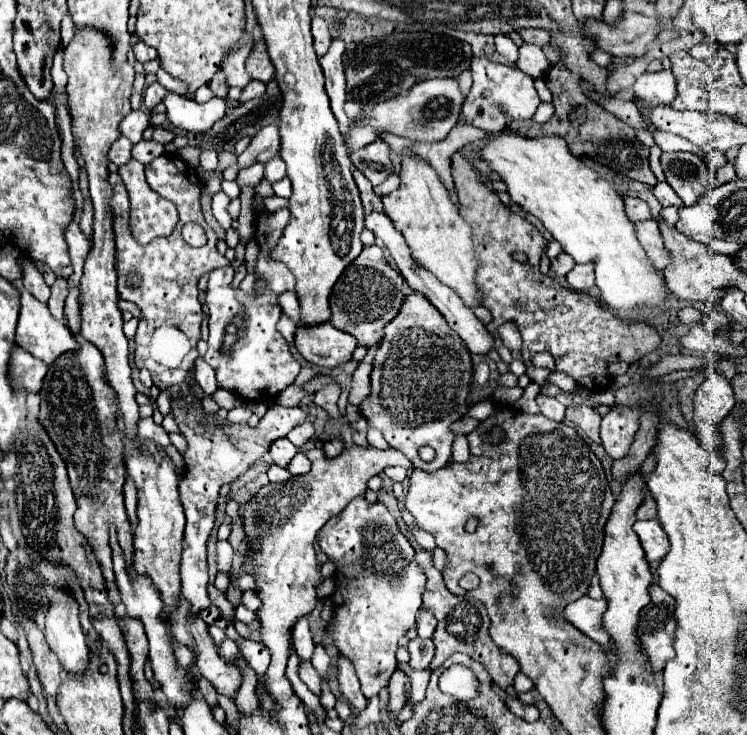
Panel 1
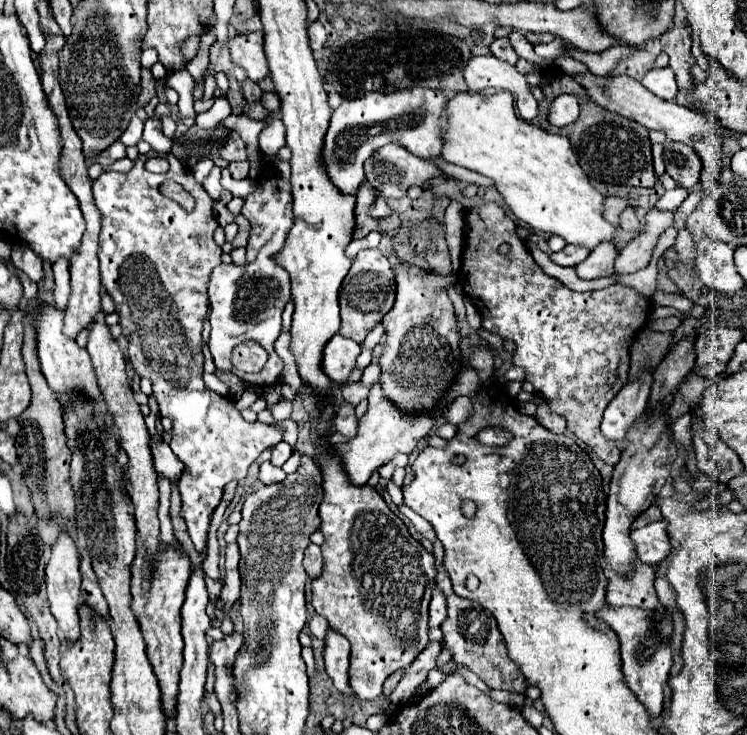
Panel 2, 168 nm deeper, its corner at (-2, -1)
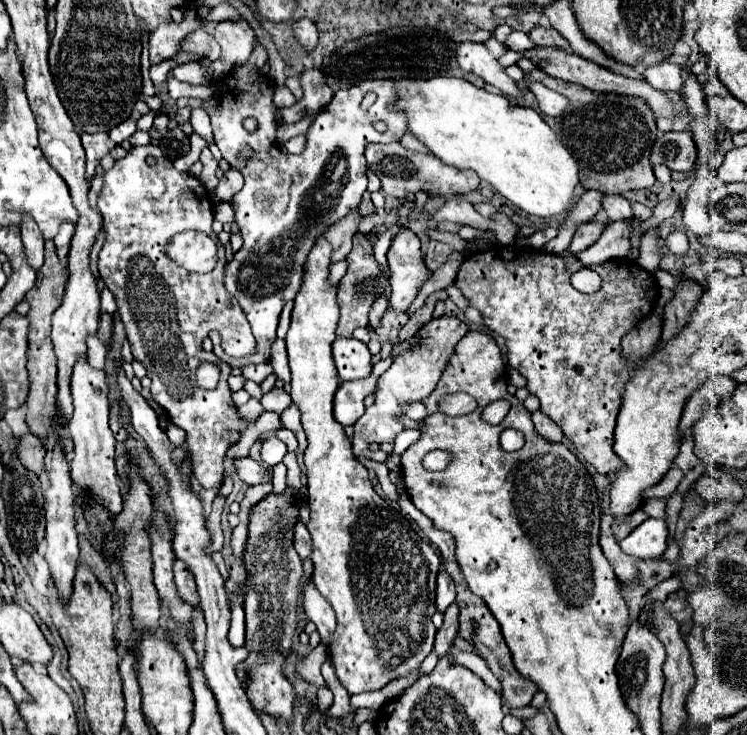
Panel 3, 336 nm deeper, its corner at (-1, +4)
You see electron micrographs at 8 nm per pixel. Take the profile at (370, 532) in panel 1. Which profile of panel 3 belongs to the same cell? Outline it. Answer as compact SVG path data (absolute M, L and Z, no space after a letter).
M321 235L307 261L301 291L295 297L291 327L287 331L287 351L291 367L291 397L301 411L301 427L307 435L309 447L305 451L307 467L307 501L311 509L311 519L307 531L313 541L311 561L315 565L313 583L319 593L331 603L337 615L337 629L327 645L327 653L337 671L341 685L351 693L377 691L417 669L419 663L433 651L435 625L431 621L435 613L435 577L439 571L439 555L435 549L423 541L389 501L381 499L367 477L367 467L357 461L351 451L351 441L343 431L343 425L333 417L333 395L339 387L339 375L333 363L331 343L335 341L335 329L339 319L339 309L335 303L335 287L327 283L331 267L331 247Z

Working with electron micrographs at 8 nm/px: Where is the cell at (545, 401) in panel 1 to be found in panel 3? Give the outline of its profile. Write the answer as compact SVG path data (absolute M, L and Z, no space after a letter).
M535 411L535 413L533 413L533 423L535 423L535 431L537 431L541 437L545 437L547 441L559 443L559 441L563 439L561 429L557 429L557 425L555 425L545 413Z

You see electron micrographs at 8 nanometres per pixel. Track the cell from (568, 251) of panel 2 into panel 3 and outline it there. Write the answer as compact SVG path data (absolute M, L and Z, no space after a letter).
M603 221L583 223L583 225L577 229L577 233L575 233L575 237L573 237L571 245L569 245L569 251L571 251L571 253L581 253L581 251L585 251L587 247L591 247L591 245L601 237L601 233L603 233L605 227L607 227L607 223L603 223Z

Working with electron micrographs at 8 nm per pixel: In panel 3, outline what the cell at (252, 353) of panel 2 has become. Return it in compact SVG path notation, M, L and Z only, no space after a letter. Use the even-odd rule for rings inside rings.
M143 145L131 147L127 157L117 159L113 169L105 173L97 203L107 233L107 241L99 253L99 273L107 289L115 295L133 357L145 365L153 381L151 397L167 411L171 423L187 431L187 443L193 453L193 475L205 489L219 487L223 457L239 441L249 423L239 419L229 385L217 385L213 391L197 387L195 369L201 365L201 343L209 331L217 329L229 355L247 357L255 349L255 337L237 299L223 285L227 261L221 243L217 243L217 269L209 275L175 269L173 261L165 257L165 243L181 229L201 229L219 241L211 229L213 203L209 193L199 179L177 171L159 147ZM149 155L157 159L155 165L145 163Z

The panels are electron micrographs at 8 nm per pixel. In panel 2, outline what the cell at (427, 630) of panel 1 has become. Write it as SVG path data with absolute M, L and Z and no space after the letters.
M434 592L432 600L430 600L430 608L428 608L428 626L430 628L438 628L442 624L442 620L446 618L446 598L442 592Z

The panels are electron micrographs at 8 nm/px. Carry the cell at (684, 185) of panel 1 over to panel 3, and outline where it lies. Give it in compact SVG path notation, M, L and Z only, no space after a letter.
M669 131L655 139L649 161L653 165L667 165L673 171L691 171L695 165L697 147L689 131Z

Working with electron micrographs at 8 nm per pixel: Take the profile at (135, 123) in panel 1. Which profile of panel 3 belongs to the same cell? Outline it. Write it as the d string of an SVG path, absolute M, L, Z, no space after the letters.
M125 119L123 123L119 123L117 127L113 127L113 129L109 131L109 137L111 137L111 141L117 141L117 145L119 145L121 141L129 139L135 131L137 131L135 121L133 121L133 119Z

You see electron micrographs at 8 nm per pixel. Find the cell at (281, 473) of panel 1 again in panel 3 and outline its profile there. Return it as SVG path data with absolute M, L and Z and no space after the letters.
M251 457L235 459L235 467L237 467L237 473L239 473L239 479L247 485L257 485L257 483L269 481L267 471L257 461L253 461Z

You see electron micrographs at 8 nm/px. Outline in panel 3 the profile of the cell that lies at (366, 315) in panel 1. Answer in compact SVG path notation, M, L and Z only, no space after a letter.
M357 233L353 237L353 249L347 255L347 273L339 281L339 287L337 287L337 305L339 305L339 311L341 311L339 313L339 323L337 323L337 335L351 337L353 329L367 327L369 309L371 309L373 301L379 295L383 295L385 287L387 287L387 275L383 273L383 269L375 261L373 247L371 247L369 239L363 233Z

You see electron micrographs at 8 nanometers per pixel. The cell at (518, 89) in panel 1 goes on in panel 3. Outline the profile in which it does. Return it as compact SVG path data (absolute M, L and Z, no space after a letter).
M459 43L457 47L457 63L463 71L471 71L479 77L483 77L493 87L501 89L505 95L519 97L521 91L517 83L505 75L503 67L497 63L497 59L485 49L483 43Z

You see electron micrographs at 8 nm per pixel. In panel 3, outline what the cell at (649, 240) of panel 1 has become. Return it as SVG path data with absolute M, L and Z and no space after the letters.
M605 195L605 199L603 199L603 211L607 213L609 221L633 219L631 203L623 195Z

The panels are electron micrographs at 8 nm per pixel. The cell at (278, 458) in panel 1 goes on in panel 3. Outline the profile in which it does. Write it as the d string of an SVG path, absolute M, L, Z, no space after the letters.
M269 437L263 441L263 447L261 447L261 457L267 465L277 465L281 463L281 459L285 457L287 453L287 447L283 441L279 441L277 437Z

